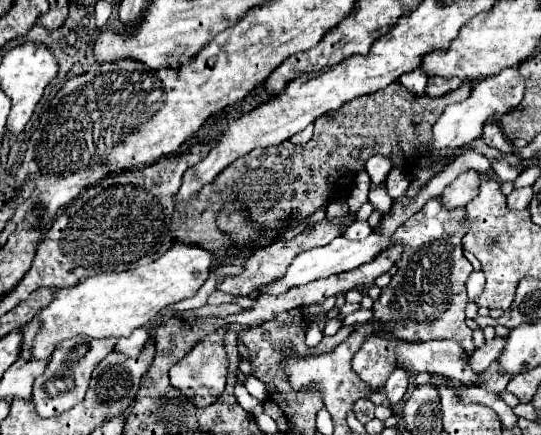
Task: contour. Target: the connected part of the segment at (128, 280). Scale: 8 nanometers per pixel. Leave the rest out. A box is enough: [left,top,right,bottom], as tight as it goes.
[31,243,211,359]

